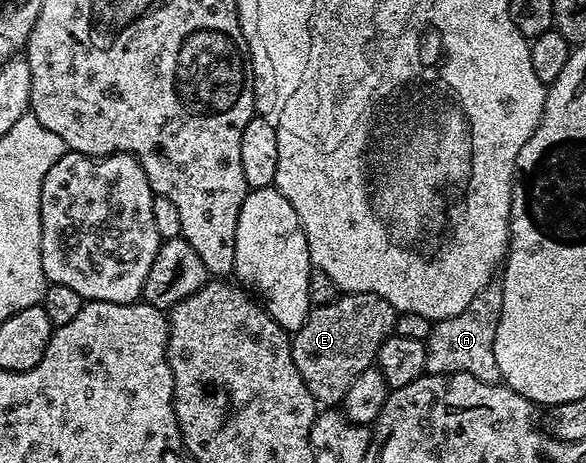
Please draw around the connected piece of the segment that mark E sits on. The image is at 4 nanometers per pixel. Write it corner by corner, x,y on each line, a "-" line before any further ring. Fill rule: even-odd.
344,293
343,295
337,296
335,301
309,308
306,323
302,323
302,327
291,338
291,343
292,354
294,355
294,367
298,367
298,375
302,375
302,379
306,383
310,395
317,403
324,407
336,407
343,402
346,391
350,391
350,383
354,383
354,379
358,379
358,375
362,375
362,371
373,368
378,347
387,337
393,336
397,316
396,309
390,303
386,303
386,299
382,299
373,293

